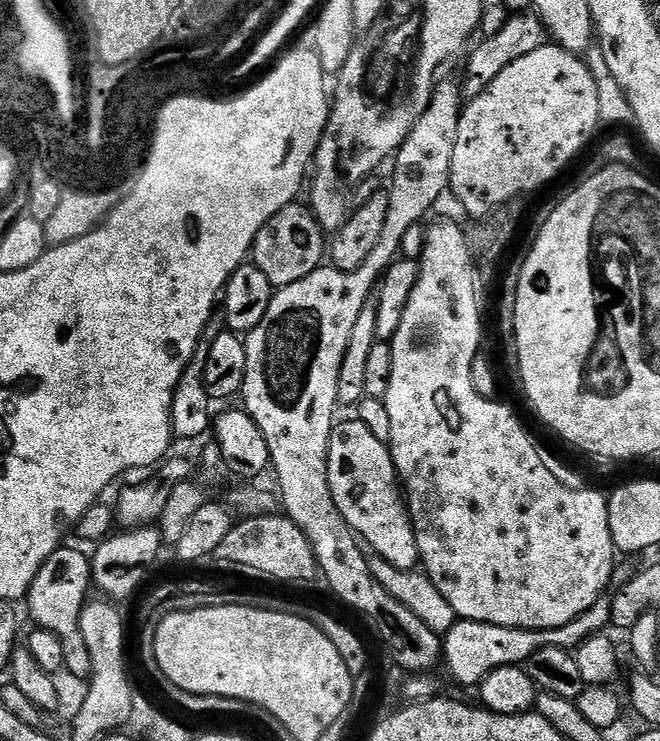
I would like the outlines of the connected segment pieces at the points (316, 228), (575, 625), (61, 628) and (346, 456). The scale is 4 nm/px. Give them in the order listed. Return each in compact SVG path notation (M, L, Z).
M300 202L287 204L282 210L278 210L278 214L274 214L274 218L270 218L270 222L266 222L266 226L262 226L262 230L258 230L256 240L252 243L252 251L250 253L251 263L258 266L258 270L262 270L262 274L266 274L266 278L270 278L273 289L285 288L294 282L302 282L302 278L306 278L306 274L310 274L313 270L321 267L326 260L326 233L312 215L311 207L300 205Z
M602 598L590 606L574 622L570 622L561 628L542 628L533 630L530 628L507 628L506 626L494 626L486 622L474 622L473 620L457 619L456 624L449 632L443 633L442 636L442 664L448 667L448 672L460 684L475 689L495 668L510 666L511 664L523 666L538 650L543 648L567 648L575 650L586 638L603 633L609 627L611 621L611 599Z
M61 546L43 564L26 597L26 605L28 604L30 616L35 622L33 625L41 631L52 632L59 637L63 646L65 671L83 680L91 675L92 670L90 654L80 631L81 612L88 601L91 581L91 561L87 553Z
M359 418L342 420L333 427L330 434L330 494L342 518L369 549L372 547L371 551L375 555L390 562L390 566L395 568L415 569L420 555L406 500L398 487L392 450L385 441L374 438L374 434L370 434L370 429Z

